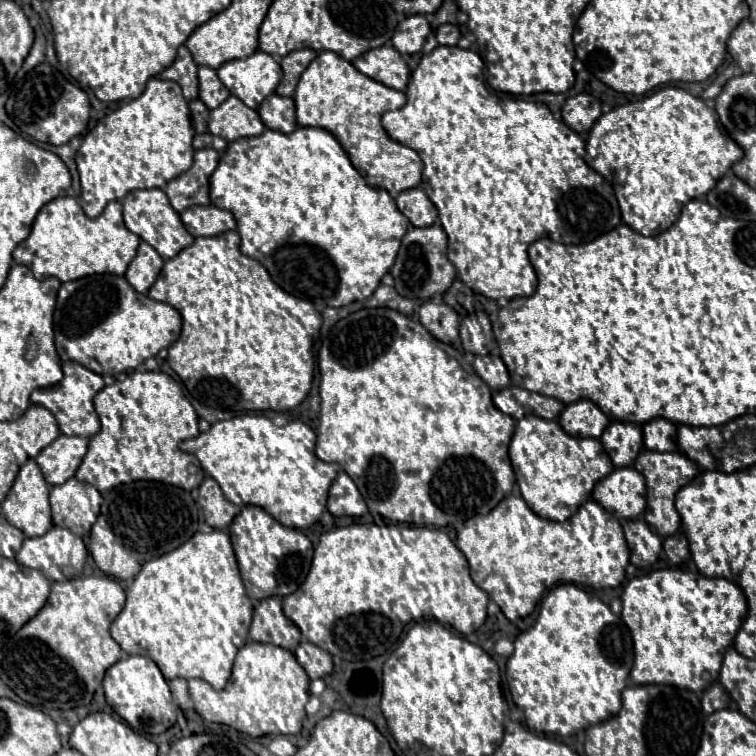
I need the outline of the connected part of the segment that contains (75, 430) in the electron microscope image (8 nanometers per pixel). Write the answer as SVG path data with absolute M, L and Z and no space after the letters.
M65 361L63 373L65 373L65 377L61 383L47 387L47 389L35 389L31 393L31 401L37 405L43 405L45 409L49 409L55 415L61 433L79 435L79 437L93 437L101 429L99 417L93 409L93 397L105 387L105 383L103 383L101 375L85 369L83 365L79 365L75 361Z

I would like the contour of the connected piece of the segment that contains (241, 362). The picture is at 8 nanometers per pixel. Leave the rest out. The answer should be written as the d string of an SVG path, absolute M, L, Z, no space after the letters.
M239 233L199 237L177 257L169 259L149 289L149 297L169 303L183 317L183 331L169 347L169 365L181 377L187 391L211 409L239 411L287 411L299 405L313 383L313 345L321 329L321 313L311 301L297 299L273 283L267 269L239 251Z

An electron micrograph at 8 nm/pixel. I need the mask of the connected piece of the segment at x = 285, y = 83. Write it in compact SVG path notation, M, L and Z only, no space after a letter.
M299 49L299 51L291 51L289 55L283 57L281 67L283 67L283 81L277 87L277 95L285 95L291 97L295 93L295 87L299 83L301 73L307 69L307 65L317 57L317 53L313 49Z

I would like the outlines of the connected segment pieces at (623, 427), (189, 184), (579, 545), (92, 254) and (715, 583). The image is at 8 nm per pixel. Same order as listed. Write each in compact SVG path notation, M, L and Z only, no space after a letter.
M613 421L601 435L601 443L615 467L629 467L643 449L641 425Z
M215 149L195 151L195 161L191 169L165 187L165 193L177 213L193 205L209 205L209 177L219 163L219 153Z
M507 495L493 511L477 515L465 523L457 535L457 547L469 561L471 579L501 607L509 621L531 615L543 593L557 583L575 583L593 589L617 587L623 583L625 567L629 565L629 547L621 523L593 499L583 503L569 521L557 523L535 515L521 497Z
M57 197L49 201L37 215L31 235L17 245L13 251L13 259L19 265L31 267L33 275L41 281L47 277L57 277L59 281L75 281L85 275L101 275L101 273L113 273L113 275L125 275L127 265L137 253L139 237L133 235L121 215L121 203L111 201L105 211L89 219L79 201L75 197Z
M661 569L643 577L635 577L633 581L627 583L621 595L621 603L623 603L621 619L631 629L633 649L635 649L631 679L637 685L659 683L659 685L673 685L689 691L703 691L707 687L707 683L703 681L705 671L709 671L711 681L719 679L723 655L727 647L733 645L733 639L747 615L747 599L735 583L727 579L711 579L701 573L691 573L681 569Z

